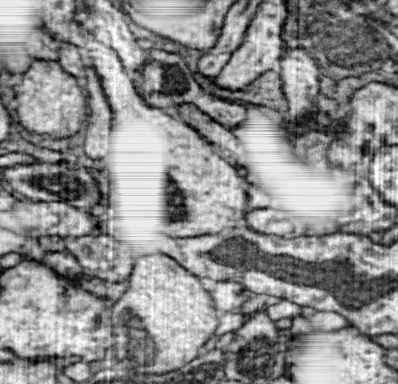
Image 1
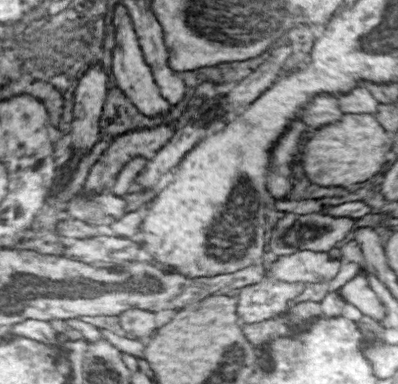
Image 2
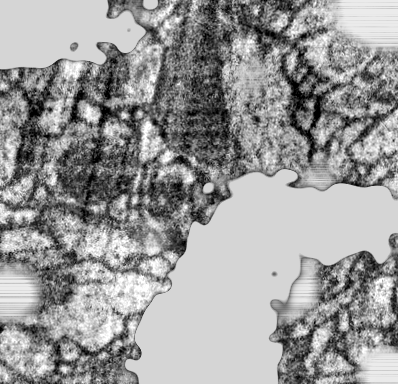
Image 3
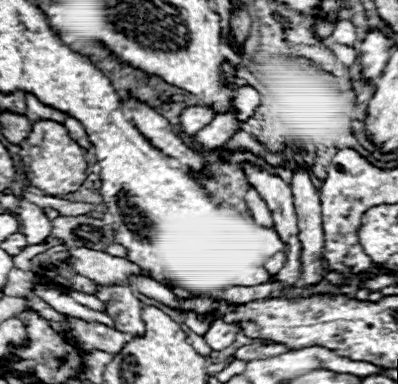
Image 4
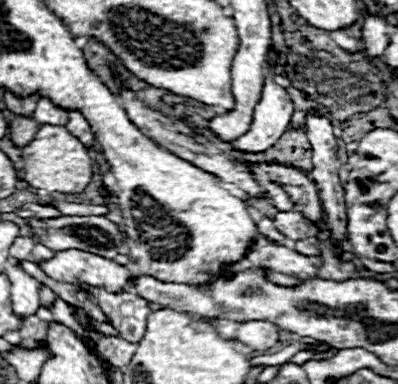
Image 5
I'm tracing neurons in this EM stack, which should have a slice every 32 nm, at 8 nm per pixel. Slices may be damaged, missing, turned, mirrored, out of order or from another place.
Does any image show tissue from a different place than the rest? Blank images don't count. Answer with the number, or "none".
3

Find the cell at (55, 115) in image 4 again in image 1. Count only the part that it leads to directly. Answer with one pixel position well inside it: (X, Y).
(39, 45)

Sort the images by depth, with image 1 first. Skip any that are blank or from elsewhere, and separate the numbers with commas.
1, 2, 5, 4

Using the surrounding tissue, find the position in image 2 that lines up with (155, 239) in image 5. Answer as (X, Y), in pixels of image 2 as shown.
(240, 236)

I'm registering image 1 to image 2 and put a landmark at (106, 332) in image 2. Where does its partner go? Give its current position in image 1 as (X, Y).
(258, 312)

